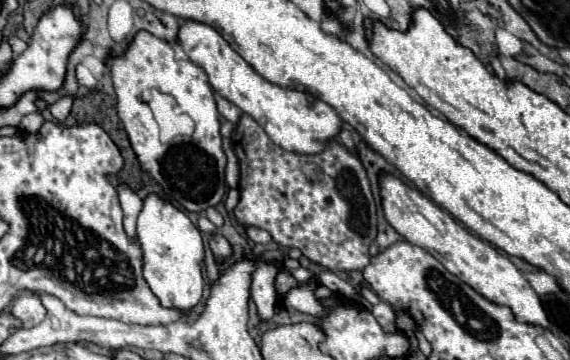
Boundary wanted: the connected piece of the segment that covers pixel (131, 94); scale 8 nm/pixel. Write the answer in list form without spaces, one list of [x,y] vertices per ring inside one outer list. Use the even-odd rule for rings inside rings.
[[[139,31],[121,55],[109,55],[107,67],[117,95],[117,115],[125,125],[141,167],[159,183],[163,197],[193,213],[215,207],[225,197],[225,153],[221,149],[219,113],[205,71],[187,59],[177,59],[167,41],[149,31]],[[151,89],[169,93],[181,103],[181,111],[195,121],[191,137],[181,137],[181,143],[171,145],[159,141],[159,129],[149,107]]]

